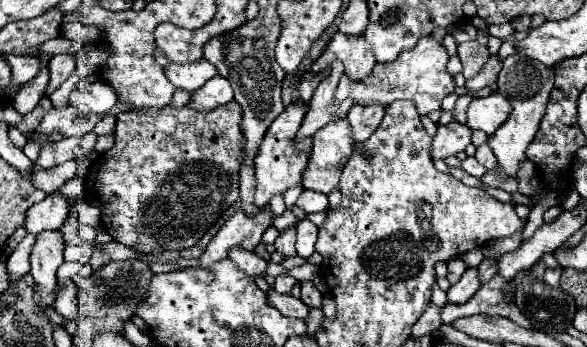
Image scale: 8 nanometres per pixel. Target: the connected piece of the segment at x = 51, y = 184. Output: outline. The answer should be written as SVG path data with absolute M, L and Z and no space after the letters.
M68 160L64 164L58 164L58 166L50 168L50 170L36 170L34 178L32 178L32 184L46 194L56 192L56 188L60 188L66 180L76 176L77 168L74 160Z

